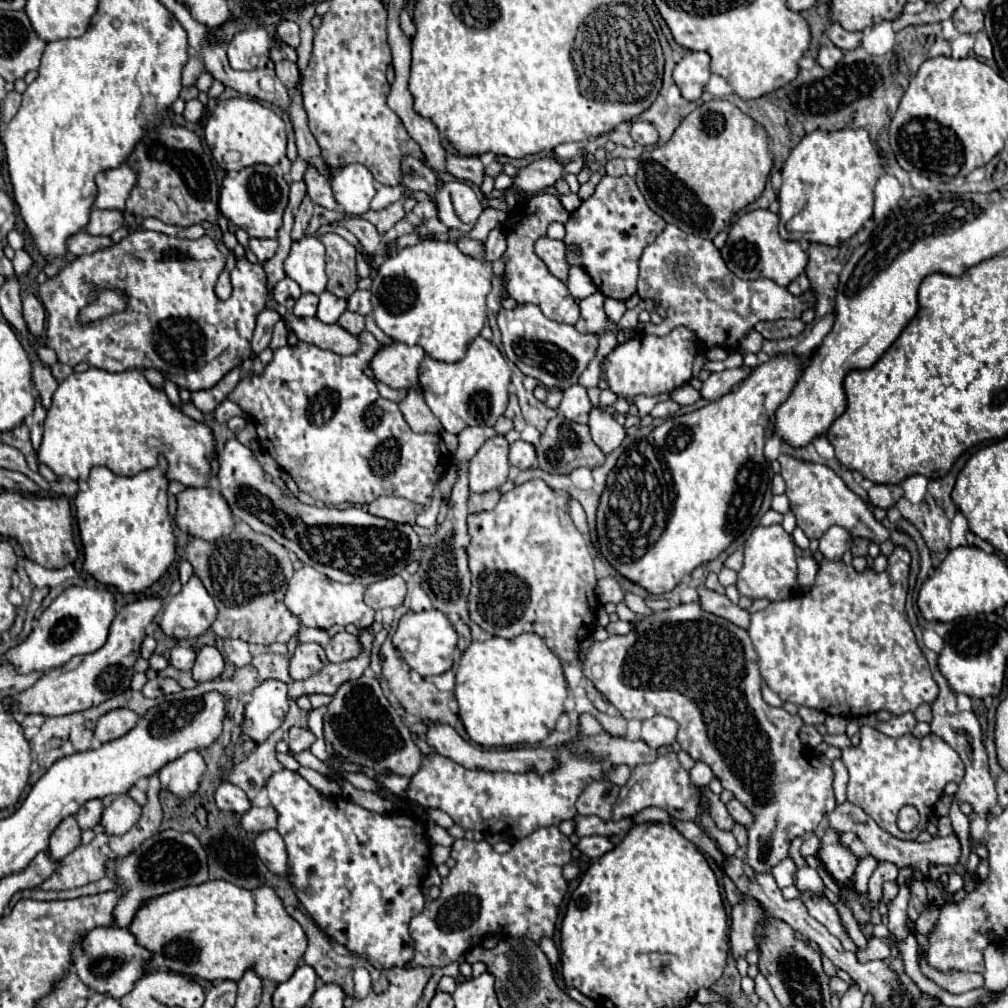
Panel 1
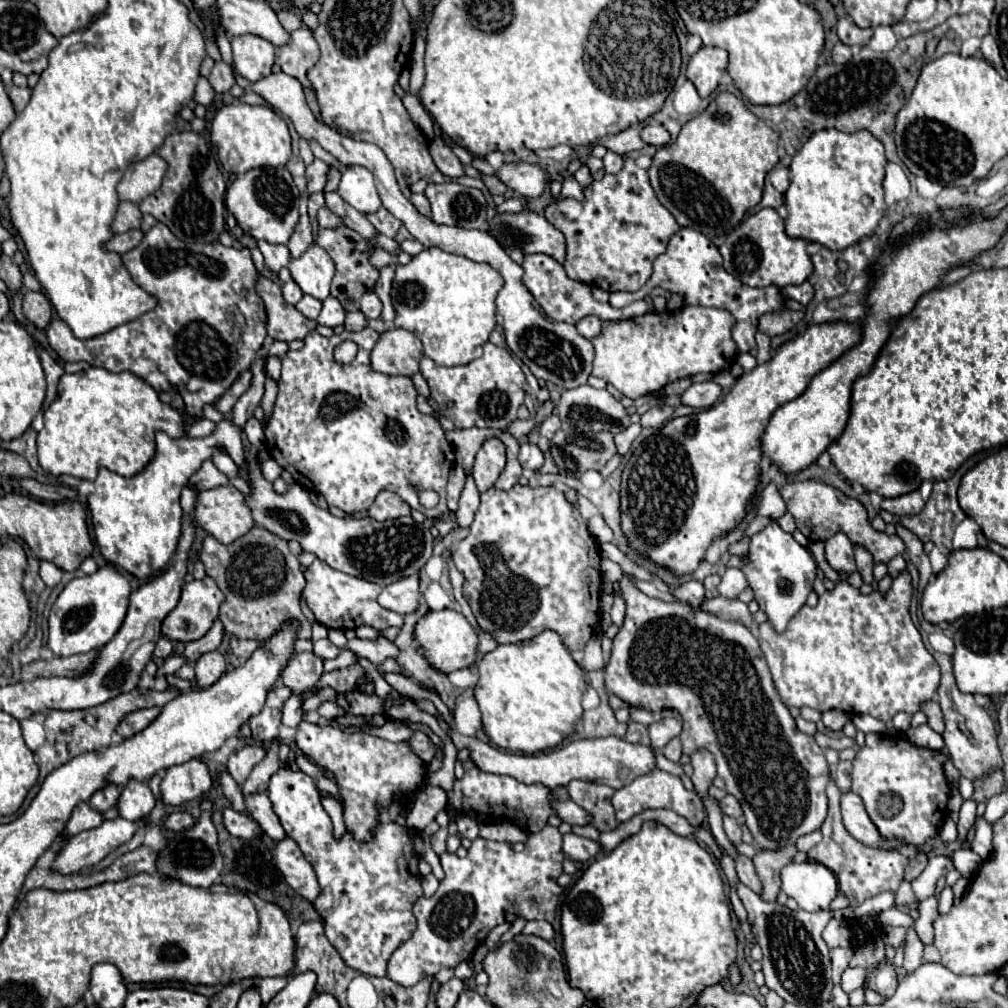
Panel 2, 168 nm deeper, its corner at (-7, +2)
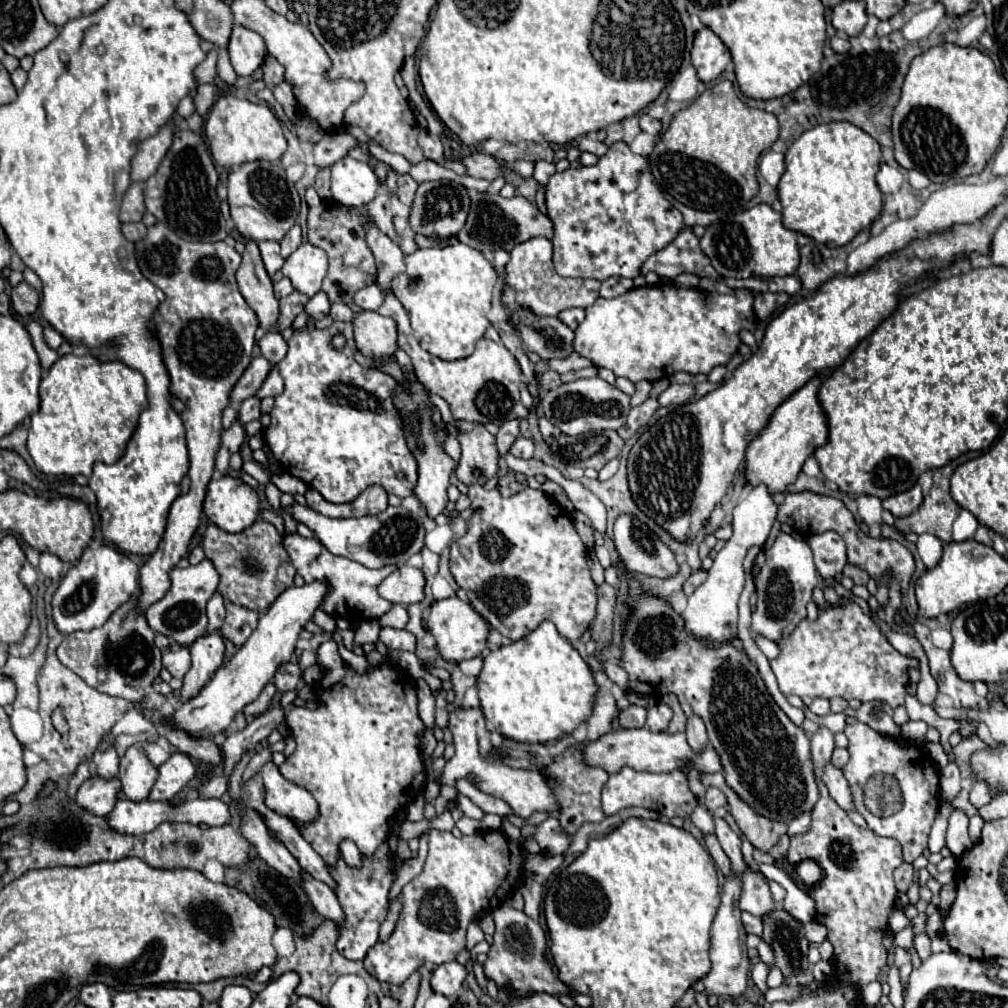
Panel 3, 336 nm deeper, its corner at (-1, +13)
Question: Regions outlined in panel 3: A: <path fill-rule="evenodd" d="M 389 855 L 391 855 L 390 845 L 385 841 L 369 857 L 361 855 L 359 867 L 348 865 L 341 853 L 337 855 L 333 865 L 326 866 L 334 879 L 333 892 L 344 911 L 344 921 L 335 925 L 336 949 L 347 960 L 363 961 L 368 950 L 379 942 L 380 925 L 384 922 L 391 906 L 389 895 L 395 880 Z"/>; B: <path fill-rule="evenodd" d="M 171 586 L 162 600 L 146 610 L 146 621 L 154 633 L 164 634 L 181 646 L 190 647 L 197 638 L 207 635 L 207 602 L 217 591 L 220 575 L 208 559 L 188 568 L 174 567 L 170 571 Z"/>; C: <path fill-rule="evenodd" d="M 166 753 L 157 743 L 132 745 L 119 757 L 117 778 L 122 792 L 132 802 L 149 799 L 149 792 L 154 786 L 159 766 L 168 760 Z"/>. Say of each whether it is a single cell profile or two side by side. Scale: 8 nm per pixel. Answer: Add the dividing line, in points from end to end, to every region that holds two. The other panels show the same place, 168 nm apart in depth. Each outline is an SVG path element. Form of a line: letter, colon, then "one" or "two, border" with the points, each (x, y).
A: one
B: one
C: two, border (142, 746), (145, 755), (156, 769)

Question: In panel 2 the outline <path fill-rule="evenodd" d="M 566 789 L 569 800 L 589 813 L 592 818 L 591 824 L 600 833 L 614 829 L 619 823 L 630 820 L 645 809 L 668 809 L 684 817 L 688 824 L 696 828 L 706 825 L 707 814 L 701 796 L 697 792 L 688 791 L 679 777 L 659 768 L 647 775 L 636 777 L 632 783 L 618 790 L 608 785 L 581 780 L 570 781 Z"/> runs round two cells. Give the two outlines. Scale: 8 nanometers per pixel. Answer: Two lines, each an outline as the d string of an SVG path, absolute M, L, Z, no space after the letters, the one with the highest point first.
M659 768L636 777L632 783L615 790L611 802L618 824L630 820L645 809L668 809L684 817L688 824L696 828L706 825L707 814L701 796L697 792L688 791L679 777Z
M573 780L566 786L569 800L589 813L591 824L600 833L618 826L615 811L612 807L612 796L615 790L608 785L591 783L588 781Z

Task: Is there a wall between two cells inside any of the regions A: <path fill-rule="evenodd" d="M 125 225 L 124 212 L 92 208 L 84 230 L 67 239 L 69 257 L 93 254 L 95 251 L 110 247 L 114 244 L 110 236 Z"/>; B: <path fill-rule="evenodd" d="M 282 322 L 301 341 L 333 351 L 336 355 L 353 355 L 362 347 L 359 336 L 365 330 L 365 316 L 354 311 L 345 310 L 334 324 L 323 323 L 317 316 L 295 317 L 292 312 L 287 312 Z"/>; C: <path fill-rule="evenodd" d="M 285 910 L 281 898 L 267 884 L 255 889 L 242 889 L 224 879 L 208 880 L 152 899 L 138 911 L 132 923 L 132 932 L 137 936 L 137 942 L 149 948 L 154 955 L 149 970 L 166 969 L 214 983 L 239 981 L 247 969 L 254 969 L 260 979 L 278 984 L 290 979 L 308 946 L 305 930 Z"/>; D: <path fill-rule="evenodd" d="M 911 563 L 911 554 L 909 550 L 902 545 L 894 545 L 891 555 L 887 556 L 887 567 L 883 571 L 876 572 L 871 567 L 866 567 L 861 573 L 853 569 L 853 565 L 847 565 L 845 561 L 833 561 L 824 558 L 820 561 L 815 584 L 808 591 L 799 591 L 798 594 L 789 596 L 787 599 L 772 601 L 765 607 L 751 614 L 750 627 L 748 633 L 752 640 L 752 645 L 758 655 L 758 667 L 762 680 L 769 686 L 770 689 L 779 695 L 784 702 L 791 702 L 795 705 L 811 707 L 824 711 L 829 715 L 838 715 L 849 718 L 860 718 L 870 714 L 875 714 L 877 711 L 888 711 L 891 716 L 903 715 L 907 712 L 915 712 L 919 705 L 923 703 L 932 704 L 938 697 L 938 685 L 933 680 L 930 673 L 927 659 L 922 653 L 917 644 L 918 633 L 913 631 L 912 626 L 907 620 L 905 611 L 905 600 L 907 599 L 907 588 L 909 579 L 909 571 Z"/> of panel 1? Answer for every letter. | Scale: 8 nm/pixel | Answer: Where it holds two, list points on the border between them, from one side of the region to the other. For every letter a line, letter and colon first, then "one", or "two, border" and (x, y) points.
A: two, border (84, 229), (93, 235), (109, 236)
B: two, border (337, 324), (348, 330), (358, 336)
C: one
D: one

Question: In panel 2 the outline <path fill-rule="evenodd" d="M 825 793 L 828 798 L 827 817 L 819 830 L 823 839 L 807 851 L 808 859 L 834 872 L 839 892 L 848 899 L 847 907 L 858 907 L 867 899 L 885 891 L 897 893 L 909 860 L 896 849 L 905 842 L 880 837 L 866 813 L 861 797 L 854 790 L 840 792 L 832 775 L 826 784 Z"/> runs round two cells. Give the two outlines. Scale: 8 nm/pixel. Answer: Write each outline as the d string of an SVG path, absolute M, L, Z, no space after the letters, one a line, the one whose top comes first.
M832 775L826 784L825 793L828 798L827 817L819 830L822 832L823 839L818 845L807 851L808 859L820 863L834 872L838 880L839 892L848 899L847 907L858 907L867 899L885 891L897 893L909 862L907 857L896 849L884 850L864 845L848 833L841 817L841 792Z
M854 790L841 792L840 806L844 827L852 837L864 845L884 850L895 850L905 844L901 840L885 840L880 837L880 833L877 832L875 825L872 824L872 820L866 813L864 802Z

